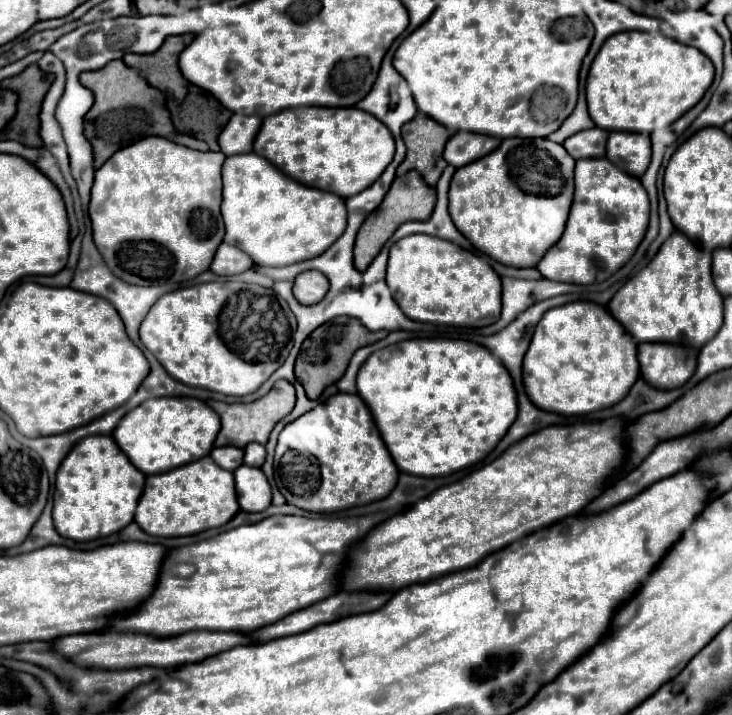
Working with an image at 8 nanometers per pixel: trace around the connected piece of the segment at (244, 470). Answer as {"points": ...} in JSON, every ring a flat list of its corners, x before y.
{"points":[[239,466,235,472,235,488,239,506,245,512,261,512,271,504,271,486,261,468]]}

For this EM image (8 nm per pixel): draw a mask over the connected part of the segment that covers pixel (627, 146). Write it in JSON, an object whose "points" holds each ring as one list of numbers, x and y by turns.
{"points":[[611,132,607,140,607,154,617,168,625,170,627,174,641,176,651,158,651,142,649,134,637,134,637,132]]}

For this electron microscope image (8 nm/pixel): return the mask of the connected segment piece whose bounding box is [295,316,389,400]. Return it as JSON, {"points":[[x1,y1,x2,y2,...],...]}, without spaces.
{"points":[[339,316,335,320,329,320,325,322,323,326,319,326,317,330,313,330,303,346,301,346,301,352,297,356,297,364,295,364,295,374,297,374,297,380,303,384,305,392,309,394,311,400,317,400,321,396,321,392,329,386,329,384,335,384,347,370,347,364,351,360,351,356,355,354,355,350,367,346,367,344,373,344,381,338,385,338,389,332,387,330,381,330,381,332,371,332,367,330,357,318,351,318,351,316]]}

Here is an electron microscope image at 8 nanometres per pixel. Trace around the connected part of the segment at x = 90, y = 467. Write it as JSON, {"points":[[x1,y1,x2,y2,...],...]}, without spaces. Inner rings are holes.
{"points":[[89,436,77,442,57,472,53,522,61,536,71,540,95,540,119,532,133,522,145,474,137,470,115,444,113,436]]}

